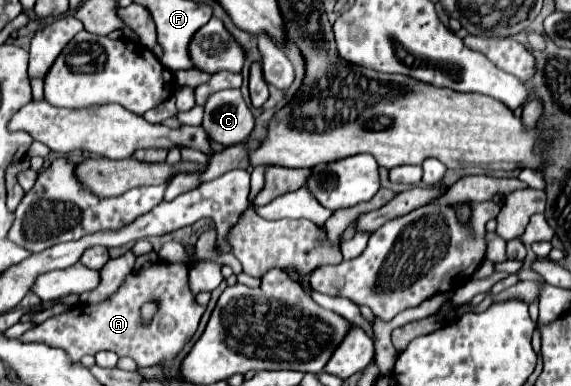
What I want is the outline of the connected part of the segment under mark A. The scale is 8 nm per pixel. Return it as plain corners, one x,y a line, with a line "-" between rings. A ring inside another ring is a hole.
157,261
143,271
129,273
121,287
101,303
79,303
69,311
49,317
45,323
29,329
19,339
43,341
53,347
63,347
73,361
81,361
83,355
95,355
99,351
115,351
119,357
133,357
141,369
165,367
171,363
185,343
195,335
205,307
195,301
189,287
189,265
-
147,301
157,303
157,313
151,323
143,323
141,307

